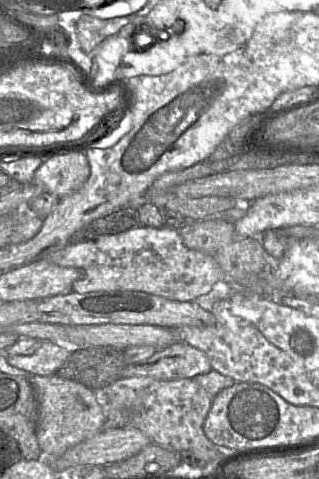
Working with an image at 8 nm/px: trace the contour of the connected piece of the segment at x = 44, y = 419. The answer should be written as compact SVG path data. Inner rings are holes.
M57 374L31 376L30 383L38 401L37 438L41 450L51 456L60 456L68 448L90 438L105 428L106 410L104 402L97 398L95 391L75 381L64 379Z

